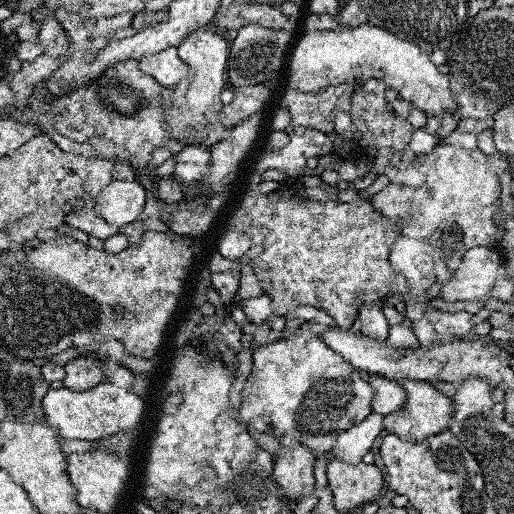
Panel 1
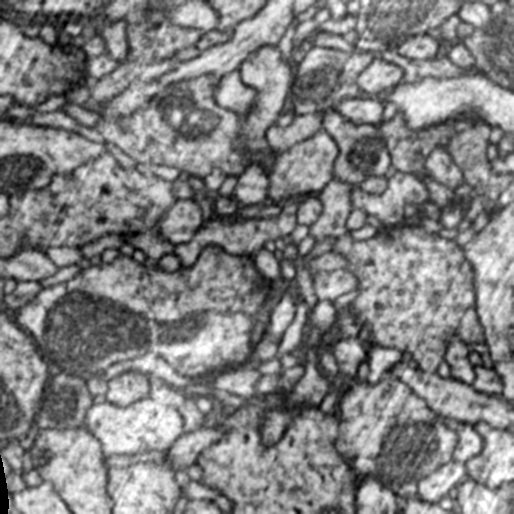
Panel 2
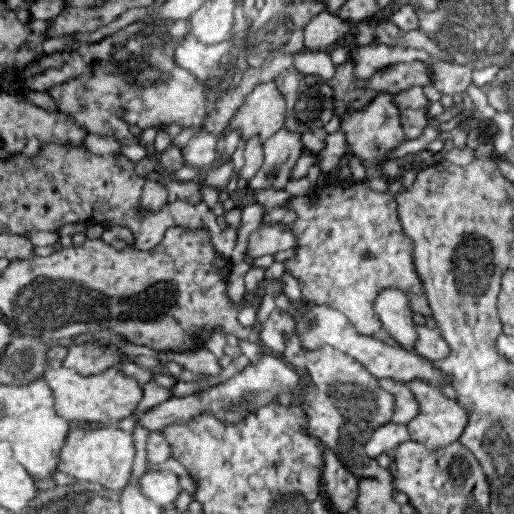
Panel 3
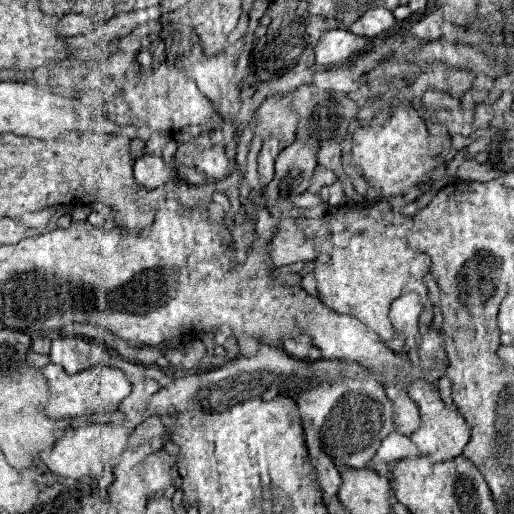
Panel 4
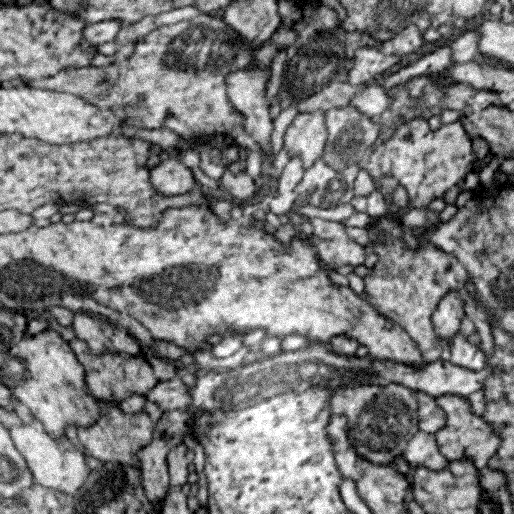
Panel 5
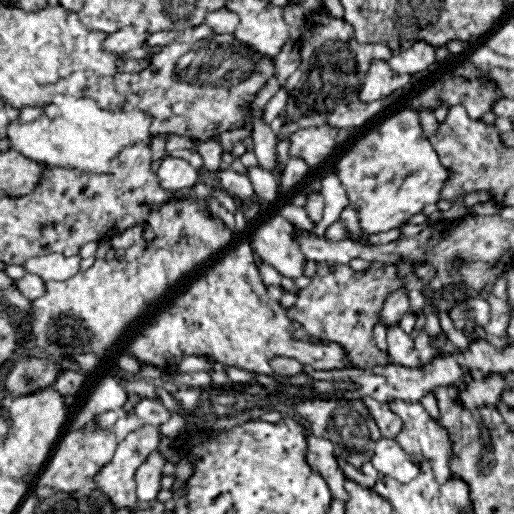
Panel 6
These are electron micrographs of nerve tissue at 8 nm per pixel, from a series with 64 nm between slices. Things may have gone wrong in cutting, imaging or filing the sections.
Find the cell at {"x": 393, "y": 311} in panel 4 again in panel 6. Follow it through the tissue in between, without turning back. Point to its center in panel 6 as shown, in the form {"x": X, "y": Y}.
{"x": 396, "y": 305}

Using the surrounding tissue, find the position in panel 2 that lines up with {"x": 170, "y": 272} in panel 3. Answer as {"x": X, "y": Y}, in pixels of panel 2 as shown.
{"x": 212, "y": 292}

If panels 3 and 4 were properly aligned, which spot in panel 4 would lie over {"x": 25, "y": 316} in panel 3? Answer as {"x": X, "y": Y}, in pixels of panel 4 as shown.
{"x": 8, "y": 306}

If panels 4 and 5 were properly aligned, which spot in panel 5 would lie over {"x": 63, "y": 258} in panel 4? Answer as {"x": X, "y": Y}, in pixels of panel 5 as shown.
{"x": 61, "y": 249}

